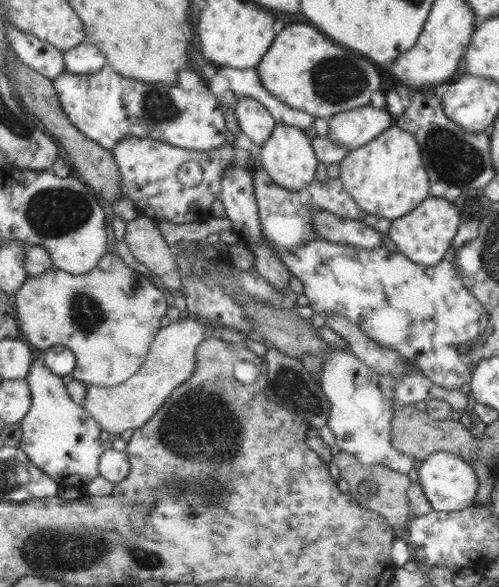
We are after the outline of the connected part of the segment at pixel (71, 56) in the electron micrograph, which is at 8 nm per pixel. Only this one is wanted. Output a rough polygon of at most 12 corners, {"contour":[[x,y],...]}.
{"contour":[[81,42],[63,52],[71,73],[97,73],[105,54],[92,43]]}

